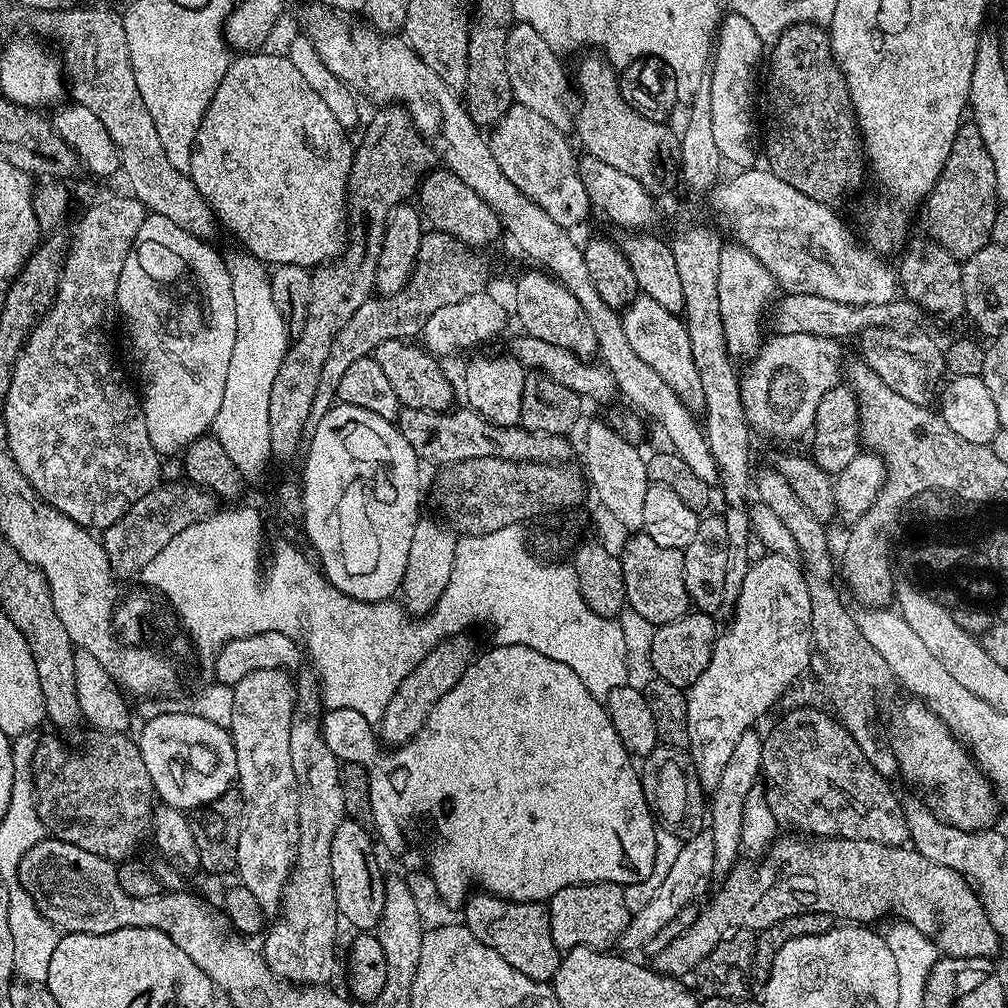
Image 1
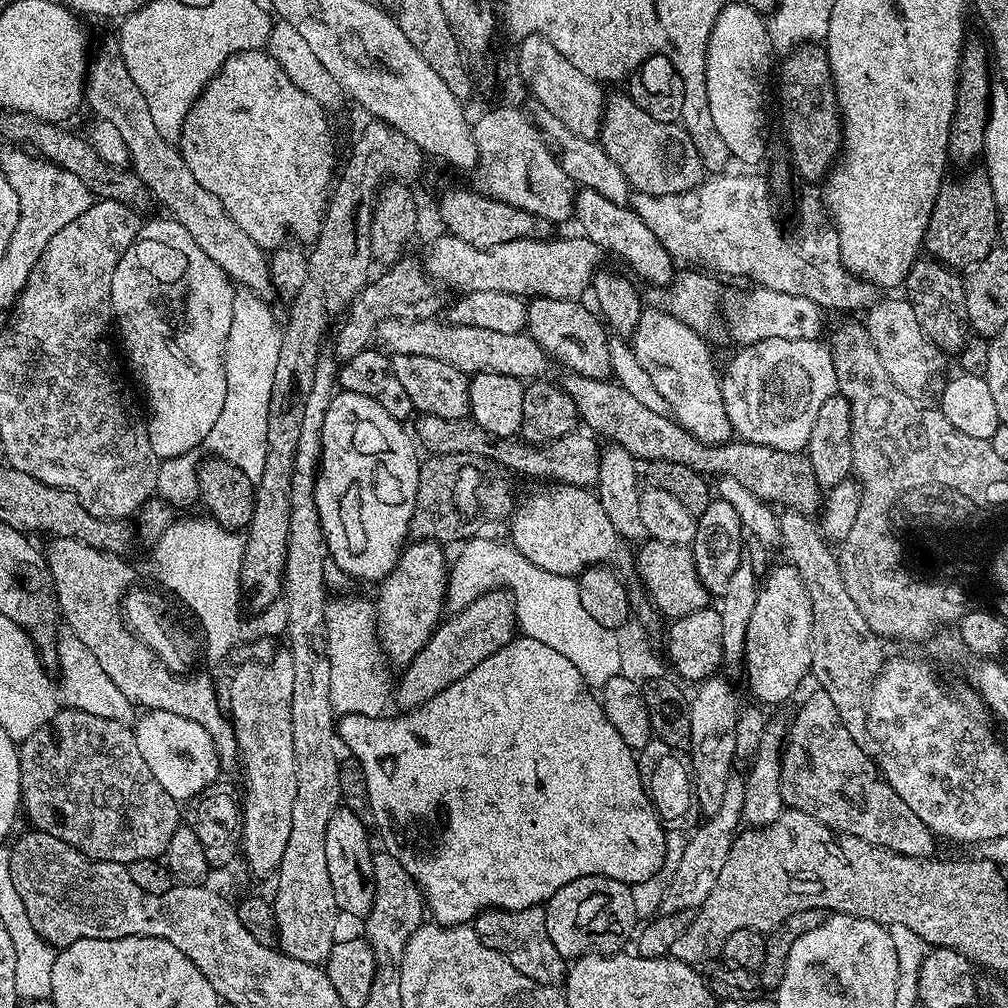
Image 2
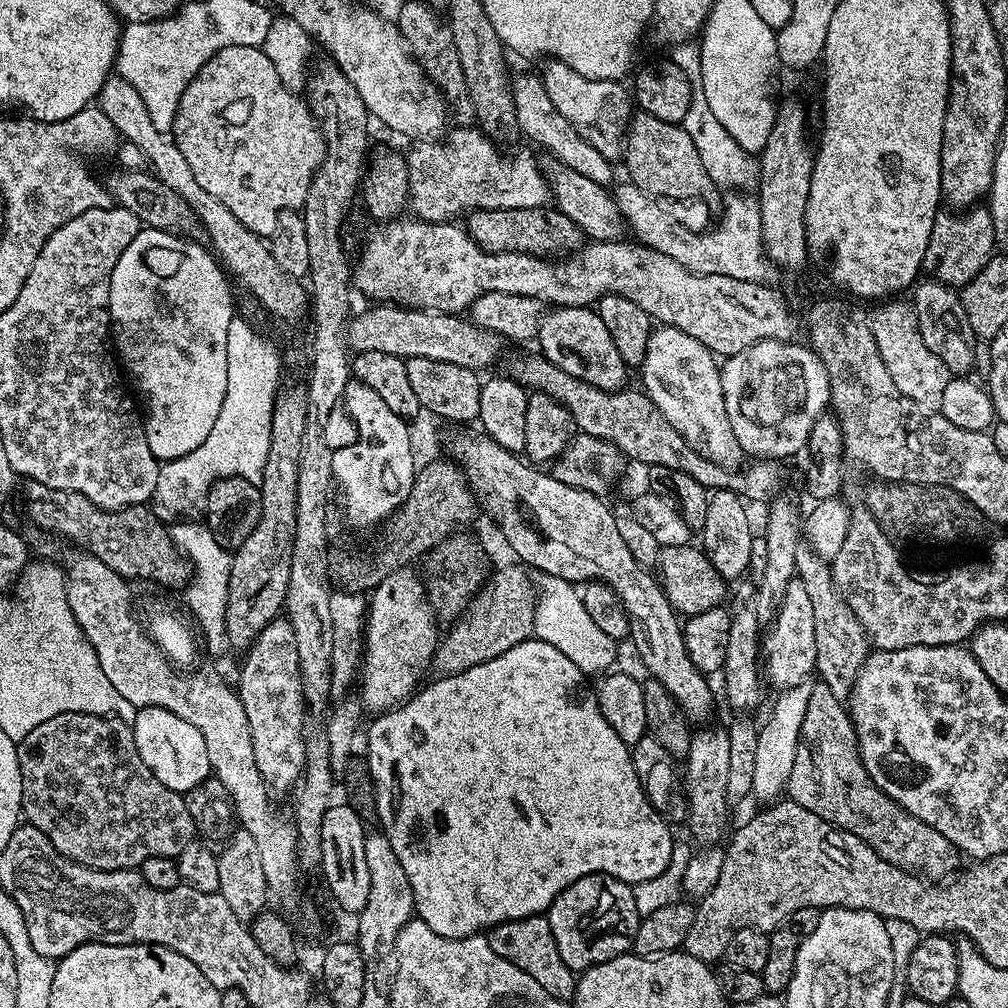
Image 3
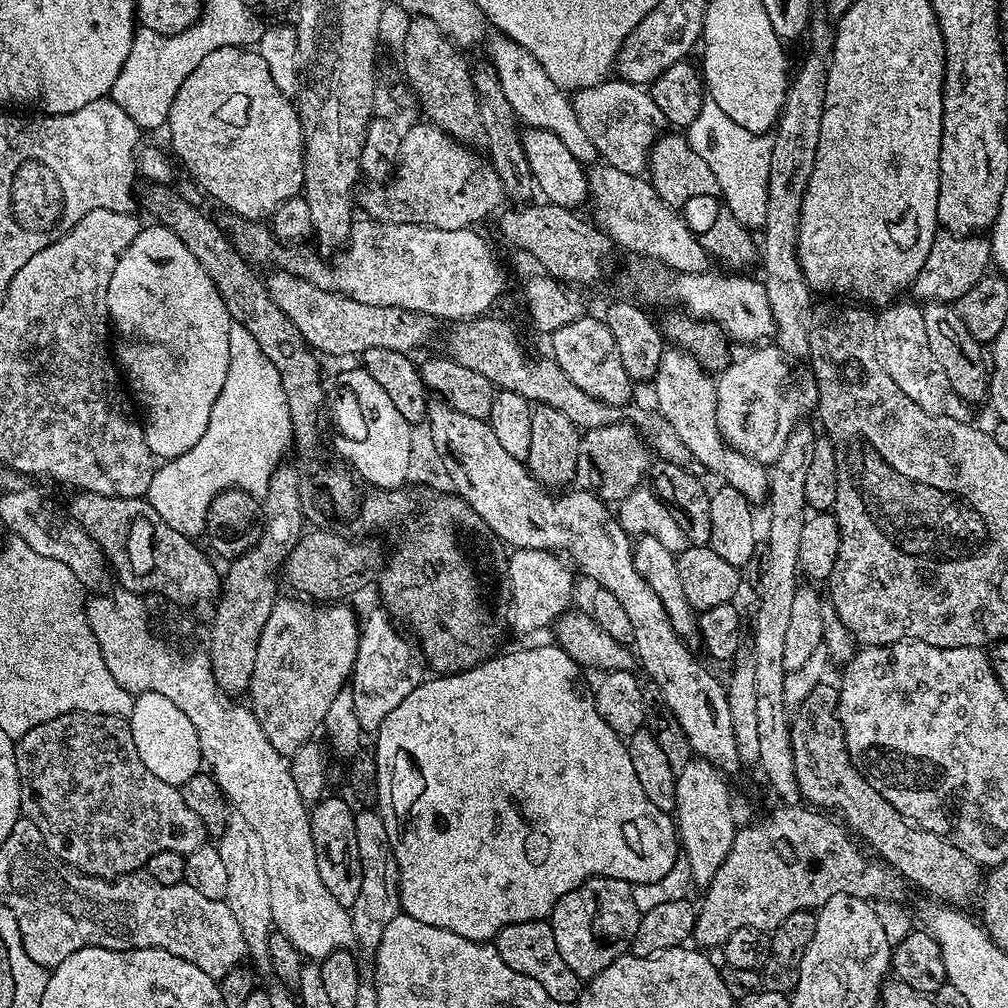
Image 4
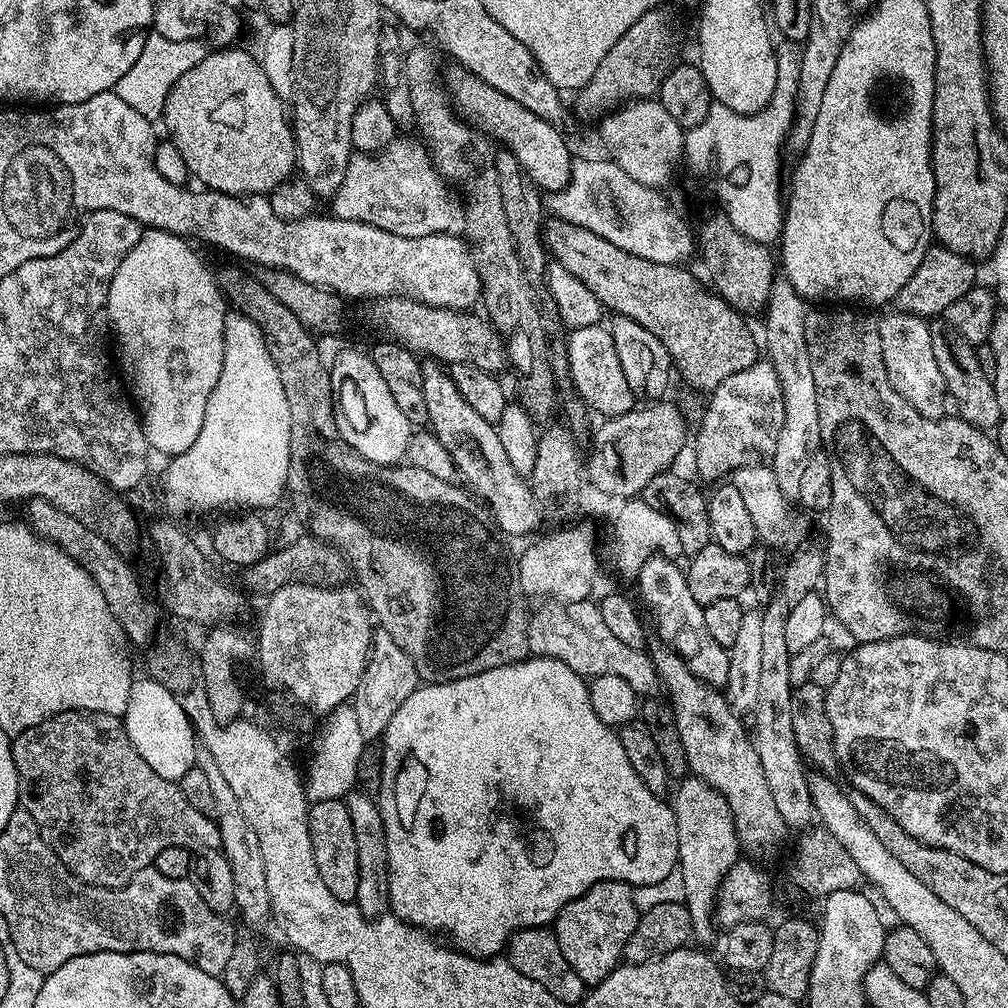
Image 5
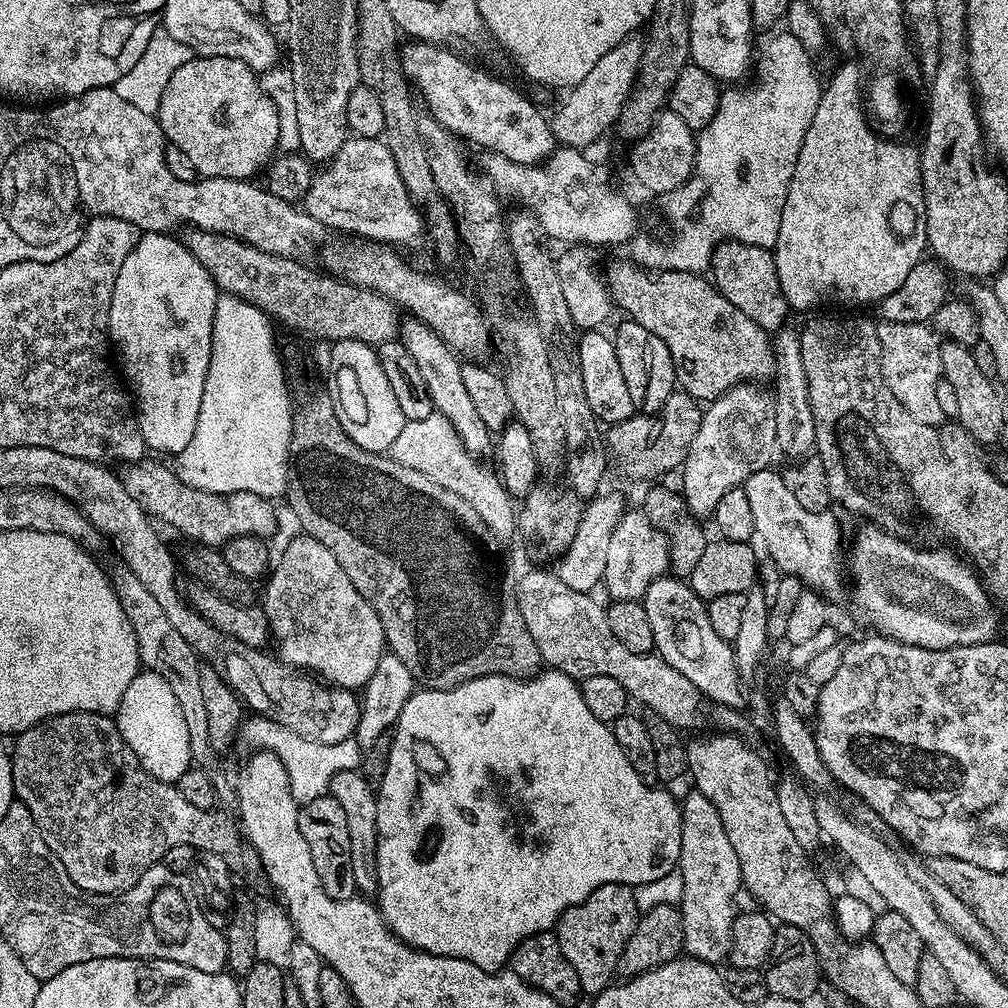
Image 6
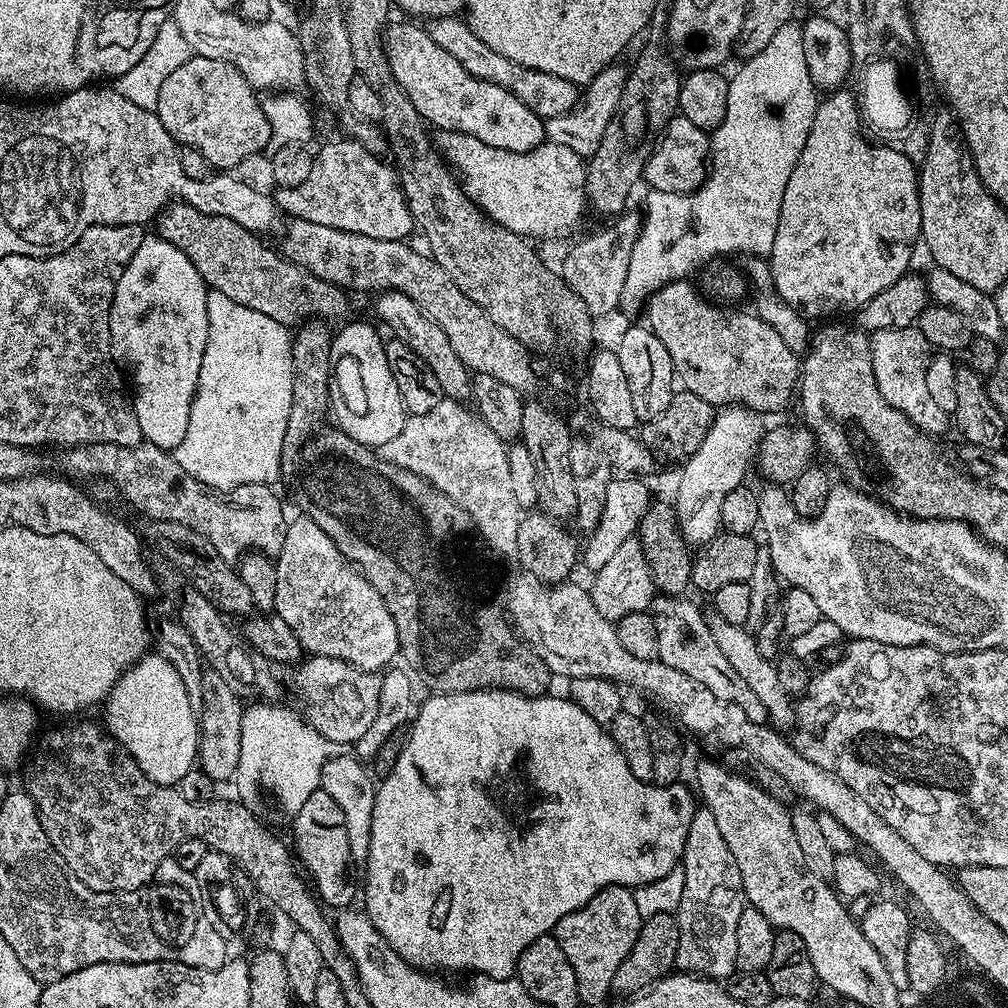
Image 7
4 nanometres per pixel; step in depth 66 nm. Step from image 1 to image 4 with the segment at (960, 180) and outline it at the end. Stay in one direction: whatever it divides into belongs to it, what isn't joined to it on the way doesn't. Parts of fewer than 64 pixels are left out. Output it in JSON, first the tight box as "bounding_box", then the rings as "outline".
{"bounding_box":[911,231,992,305],"outline":[[[941,231],[930,246],[930,254],[926,254],[922,270],[918,270],[918,278],[914,278],[911,295],[916,295],[913,297],[920,302],[936,301],[951,305],[986,275],[991,264],[992,241],[987,235]]]}

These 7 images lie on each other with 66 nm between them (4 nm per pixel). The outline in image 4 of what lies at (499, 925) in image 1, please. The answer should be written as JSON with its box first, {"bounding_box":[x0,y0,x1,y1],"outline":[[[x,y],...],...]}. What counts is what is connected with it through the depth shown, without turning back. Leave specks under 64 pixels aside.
{"bounding_box":[494,920,582,1005],"outline":[[[531,920],[507,924],[494,938],[494,943],[502,962],[510,966],[510,970],[518,970],[526,979],[538,982],[554,1002],[566,1002],[575,1005],[580,998],[582,981],[570,966],[566,966],[562,954],[558,951],[558,942],[554,942],[554,930],[548,920]]]}

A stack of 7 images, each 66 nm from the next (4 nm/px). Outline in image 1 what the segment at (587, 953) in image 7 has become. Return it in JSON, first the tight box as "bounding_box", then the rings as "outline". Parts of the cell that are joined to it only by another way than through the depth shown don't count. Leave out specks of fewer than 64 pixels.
{"bounding_box":[546,884,630,950],"outline":[[[571,884],[558,894],[554,894],[552,899],[547,901],[546,907],[550,914],[550,934],[554,938],[554,946],[561,950],[570,948],[595,948],[597,950],[611,949],[611,944],[615,945],[620,939],[620,935],[626,930],[630,919],[630,910],[624,901],[624,888],[618,884]]]}

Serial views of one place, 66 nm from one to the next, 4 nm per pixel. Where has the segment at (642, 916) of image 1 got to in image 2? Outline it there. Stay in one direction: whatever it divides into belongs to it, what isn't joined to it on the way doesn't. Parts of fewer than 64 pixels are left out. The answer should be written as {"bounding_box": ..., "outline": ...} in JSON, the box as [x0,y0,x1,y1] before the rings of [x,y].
{"bounding_box":[660,774,746,913],"outline":[[[733,774],[726,782],[726,794],[722,797],[722,807],[718,810],[718,814],[707,817],[688,836],[686,850],[682,850],[682,858],[678,862],[678,870],[674,870],[674,874],[668,880],[664,901],[660,904],[661,913],[698,909],[702,906],[702,902],[706,902],[710,890],[714,890],[714,882],[718,882],[718,874],[722,874],[726,854],[730,854],[732,841],[741,827],[744,818],[742,802],[746,802],[744,776]]]}

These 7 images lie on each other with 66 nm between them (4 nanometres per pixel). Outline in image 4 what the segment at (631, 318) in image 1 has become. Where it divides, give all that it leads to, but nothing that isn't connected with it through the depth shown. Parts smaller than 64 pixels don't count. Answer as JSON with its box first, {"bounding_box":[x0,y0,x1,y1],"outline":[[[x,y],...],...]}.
{"bounding_box":[652,346,769,504],"outline":[[[672,346],[665,349],[659,359],[658,370],[652,379],[654,394],[656,396],[657,411],[663,416],[664,420],[670,422],[671,428],[686,446],[689,455],[698,460],[706,469],[722,476],[721,480],[727,487],[736,489],[743,497],[753,504],[763,503],[767,499],[768,474],[769,469],[758,460],[746,458],[744,454],[739,454],[730,447],[723,438],[717,426],[717,392],[715,379],[705,371],[702,365],[693,358],[688,352]]]}

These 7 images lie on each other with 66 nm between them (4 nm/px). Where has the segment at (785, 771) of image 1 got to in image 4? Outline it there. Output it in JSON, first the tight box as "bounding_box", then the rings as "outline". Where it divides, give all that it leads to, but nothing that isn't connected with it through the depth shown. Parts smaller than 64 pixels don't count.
{"bounding_box":[790,683,981,906],"outline":[[[828,683],[814,686],[790,720],[794,774],[798,778],[801,797],[811,807],[827,810],[839,817],[865,845],[868,843],[877,852],[875,855],[897,877],[905,876],[914,887],[929,892],[932,895],[929,897],[945,905],[964,906],[975,892],[977,895],[981,891],[981,865],[962,854],[962,850],[958,850],[958,846],[954,846],[945,836],[915,827],[912,821],[894,810],[894,806],[886,802],[874,786],[870,786],[846,750],[842,722],[836,713],[840,694],[835,683]]]}

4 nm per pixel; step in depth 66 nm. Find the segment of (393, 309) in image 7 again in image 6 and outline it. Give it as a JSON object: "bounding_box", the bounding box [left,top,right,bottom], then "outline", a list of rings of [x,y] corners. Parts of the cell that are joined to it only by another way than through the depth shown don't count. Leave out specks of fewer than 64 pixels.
{"bounding_box":[398,318,494,454],"outline":[[[408,318],[400,325],[398,337],[410,350],[414,362],[418,362],[418,370],[426,381],[426,390],[432,399],[432,407],[440,415],[444,416],[453,426],[456,433],[462,438],[466,450],[473,454],[481,454],[493,447],[494,436],[488,431],[488,427],[478,418],[478,410],[474,410],[474,402],[466,391],[466,385],[462,382],[462,360],[457,353],[453,352],[444,339],[430,326],[420,323],[415,318]]]}

